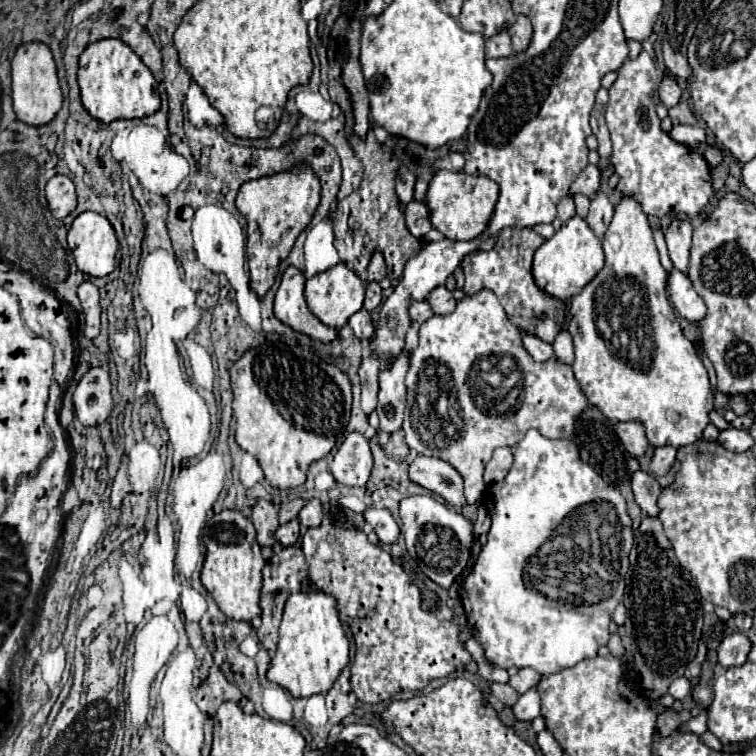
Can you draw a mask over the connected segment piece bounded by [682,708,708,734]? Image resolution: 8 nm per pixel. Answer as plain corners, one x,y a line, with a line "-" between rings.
702,708
702,712
698,716
692,716
690,722
684,724
682,732
698,732
700,734
702,728
706,728
706,724
708,724
708,708

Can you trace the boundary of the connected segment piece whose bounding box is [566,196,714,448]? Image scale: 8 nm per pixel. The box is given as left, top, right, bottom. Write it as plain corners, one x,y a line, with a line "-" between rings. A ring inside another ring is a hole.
624,196
616,206
602,248
606,254
604,268
578,296
572,298
568,308
568,314
572,316
566,330
572,334
576,354
572,364
574,376
588,402
594,404
610,422
642,420
652,446
682,448
694,444
708,426
708,412
714,408
708,372
694,350
694,344
682,334
678,316
668,300
668,274
658,260
652,228
642,208
638,208
638,202
630,200
630,196

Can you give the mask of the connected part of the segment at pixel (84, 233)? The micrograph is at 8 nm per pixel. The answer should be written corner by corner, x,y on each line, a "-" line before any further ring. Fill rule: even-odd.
82,212
68,230
68,246
78,270
88,276
108,276
116,268
118,240
112,224
98,212

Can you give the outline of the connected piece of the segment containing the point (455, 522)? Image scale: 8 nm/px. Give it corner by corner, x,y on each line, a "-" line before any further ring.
434,496
404,498
400,502
400,518
408,552
428,578
432,578
436,584
448,590
468,566
474,524
470,524
460,512
442,504

